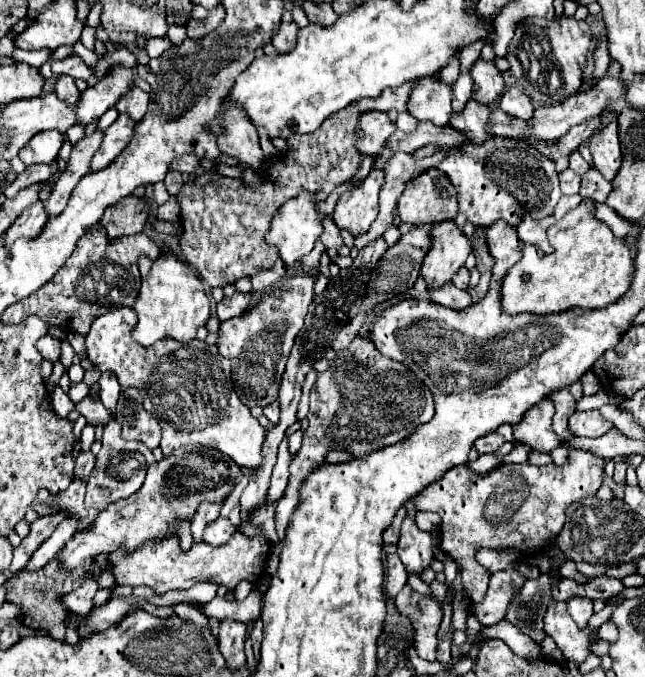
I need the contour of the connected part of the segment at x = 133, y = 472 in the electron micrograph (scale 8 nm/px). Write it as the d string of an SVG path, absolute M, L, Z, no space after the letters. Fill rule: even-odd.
M108 422L104 426L104 436L102 436L102 450L96 456L96 466L90 474L88 480L88 490L86 490L86 506L94 510L104 510L110 502L128 498L138 490L144 482L146 468L154 464L154 454L152 450L138 440L124 440L118 422Z

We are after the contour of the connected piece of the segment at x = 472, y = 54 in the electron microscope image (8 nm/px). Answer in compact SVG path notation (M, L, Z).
M478 40L467 45L459 52L461 74L469 72L473 63L480 57L483 46L484 42Z

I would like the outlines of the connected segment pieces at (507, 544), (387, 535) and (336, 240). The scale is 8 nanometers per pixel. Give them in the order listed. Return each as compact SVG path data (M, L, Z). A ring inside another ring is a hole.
M570 450L570 458L564 466L554 466L554 464L532 466L528 462L522 462L522 464L504 464L486 474L474 474L466 464L460 464L460 466L450 468L440 480L426 486L426 490L422 490L416 496L416 506L418 510L440 514L442 518L440 548L460 566L464 594L470 598L470 602L480 604L488 590L490 572L476 562L474 552L480 546L512 548L521 554L522 560L532 557L543 549L546 540L550 540L554 534L562 530L564 520L566 520L566 510L570 504L596 494L596 490L602 484L602 470L604 470L604 460L584 450Z
M400 508L398 512L396 512L396 516L394 516L394 520L392 520L392 524L384 530L384 544L388 546L388 544L396 544L398 542L398 530L400 530L400 524L402 524L402 520L404 520L404 508Z
M328 216L326 218L326 222L324 222L324 234L322 234L322 244L324 244L324 248L326 250L330 250L330 248L342 248L344 246L344 242L342 242L342 238L340 238L340 228L332 222L332 218Z

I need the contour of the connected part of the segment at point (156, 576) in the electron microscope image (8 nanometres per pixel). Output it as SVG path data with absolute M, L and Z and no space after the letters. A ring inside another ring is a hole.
M236 532L234 538L226 542L226 546L212 548L206 542L198 542L190 548L190 552L182 552L178 538L166 538L166 542L156 542L154 546L142 546L142 550L134 550L134 554L110 554L108 562L112 564L108 572L116 578L116 584L150 586L156 594L190 588L194 582L212 580L212 578L216 584L224 584L228 590L234 590L234 586L240 580L252 580L254 576L262 577L268 554L270 554L270 544L260 534L248 538Z

